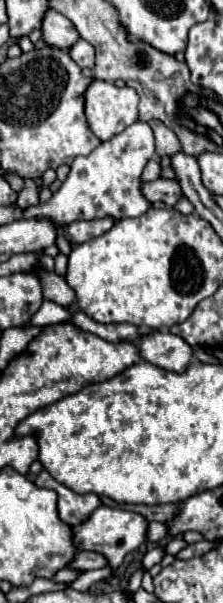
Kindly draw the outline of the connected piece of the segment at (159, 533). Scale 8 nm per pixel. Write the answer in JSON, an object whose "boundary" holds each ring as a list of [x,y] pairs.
{"boundary":[[[149,523],[147,525],[147,537],[145,537],[145,541],[147,543],[159,543],[161,539],[165,539],[165,535],[167,535],[167,529],[165,529],[165,525],[161,525],[161,523]]]}

